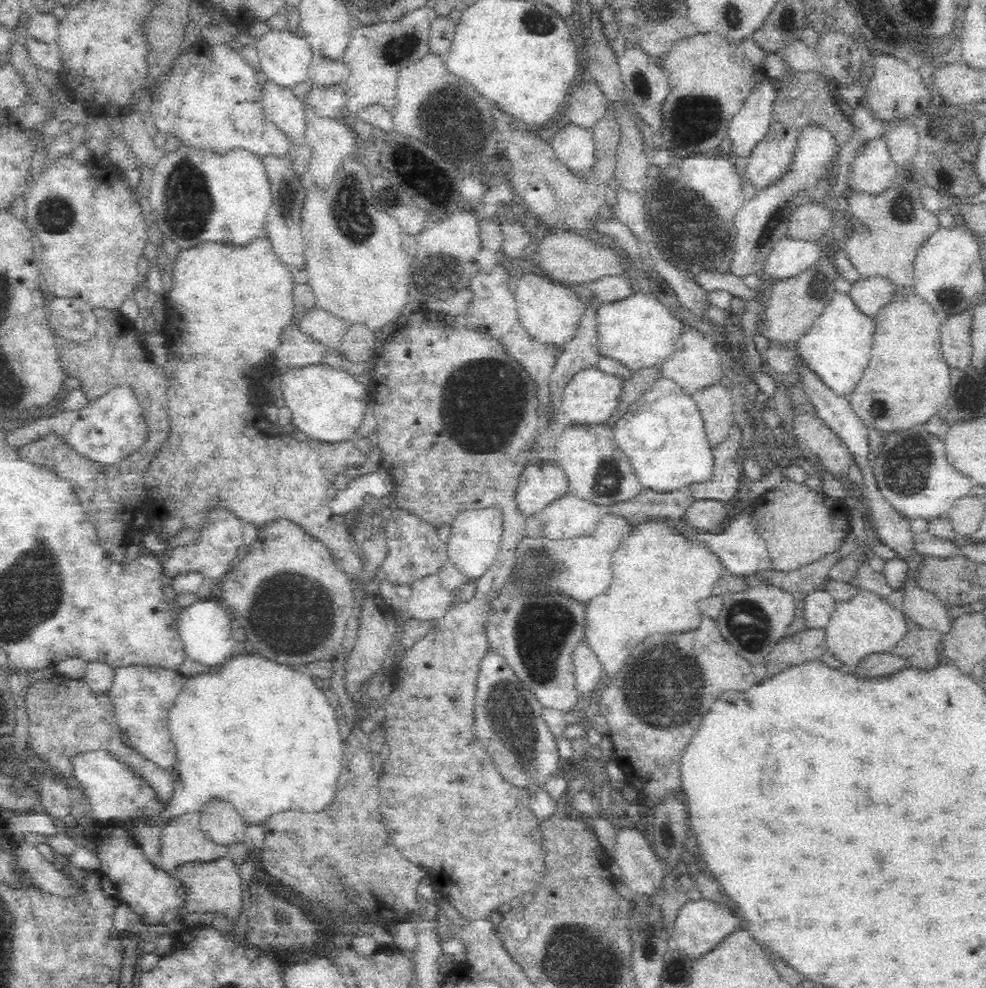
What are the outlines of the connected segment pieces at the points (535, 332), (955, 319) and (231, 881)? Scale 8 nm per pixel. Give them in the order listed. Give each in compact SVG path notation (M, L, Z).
M532 274L518 281L513 293L520 322L532 340L562 350L577 334L585 309L585 301L577 297L573 288L554 284L548 279Z
M964 311L941 321L941 350L952 370L964 370L970 364L970 320L970 311Z
M227 855L207 863L186 863L179 867L167 869L167 873L186 887L187 897L183 908L184 912L190 910L221 910L227 912L229 916L241 912L242 880L238 873L238 866L230 856Z

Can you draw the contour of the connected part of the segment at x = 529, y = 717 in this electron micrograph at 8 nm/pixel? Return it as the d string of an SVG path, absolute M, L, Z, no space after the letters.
M489 648L482 656L477 674L474 726L487 752L499 764L502 774L516 784L542 784L558 773L560 760L556 738L541 715L539 698L520 680L511 664L497 650Z

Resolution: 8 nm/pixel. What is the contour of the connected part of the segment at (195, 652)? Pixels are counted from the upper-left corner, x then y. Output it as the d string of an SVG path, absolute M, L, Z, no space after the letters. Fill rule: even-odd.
M201 598L200 601L177 610L175 619L178 638L182 641L186 659L213 668L213 666L226 664L228 658L233 656L232 648L235 640L230 627L232 617L221 602Z

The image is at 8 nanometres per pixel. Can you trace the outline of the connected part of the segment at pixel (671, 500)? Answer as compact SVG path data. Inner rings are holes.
M681 487L669 492L655 492L643 488L633 500L612 503L604 507L604 513L624 518L626 521L641 525L646 518L683 516L686 508L694 502L688 487Z

